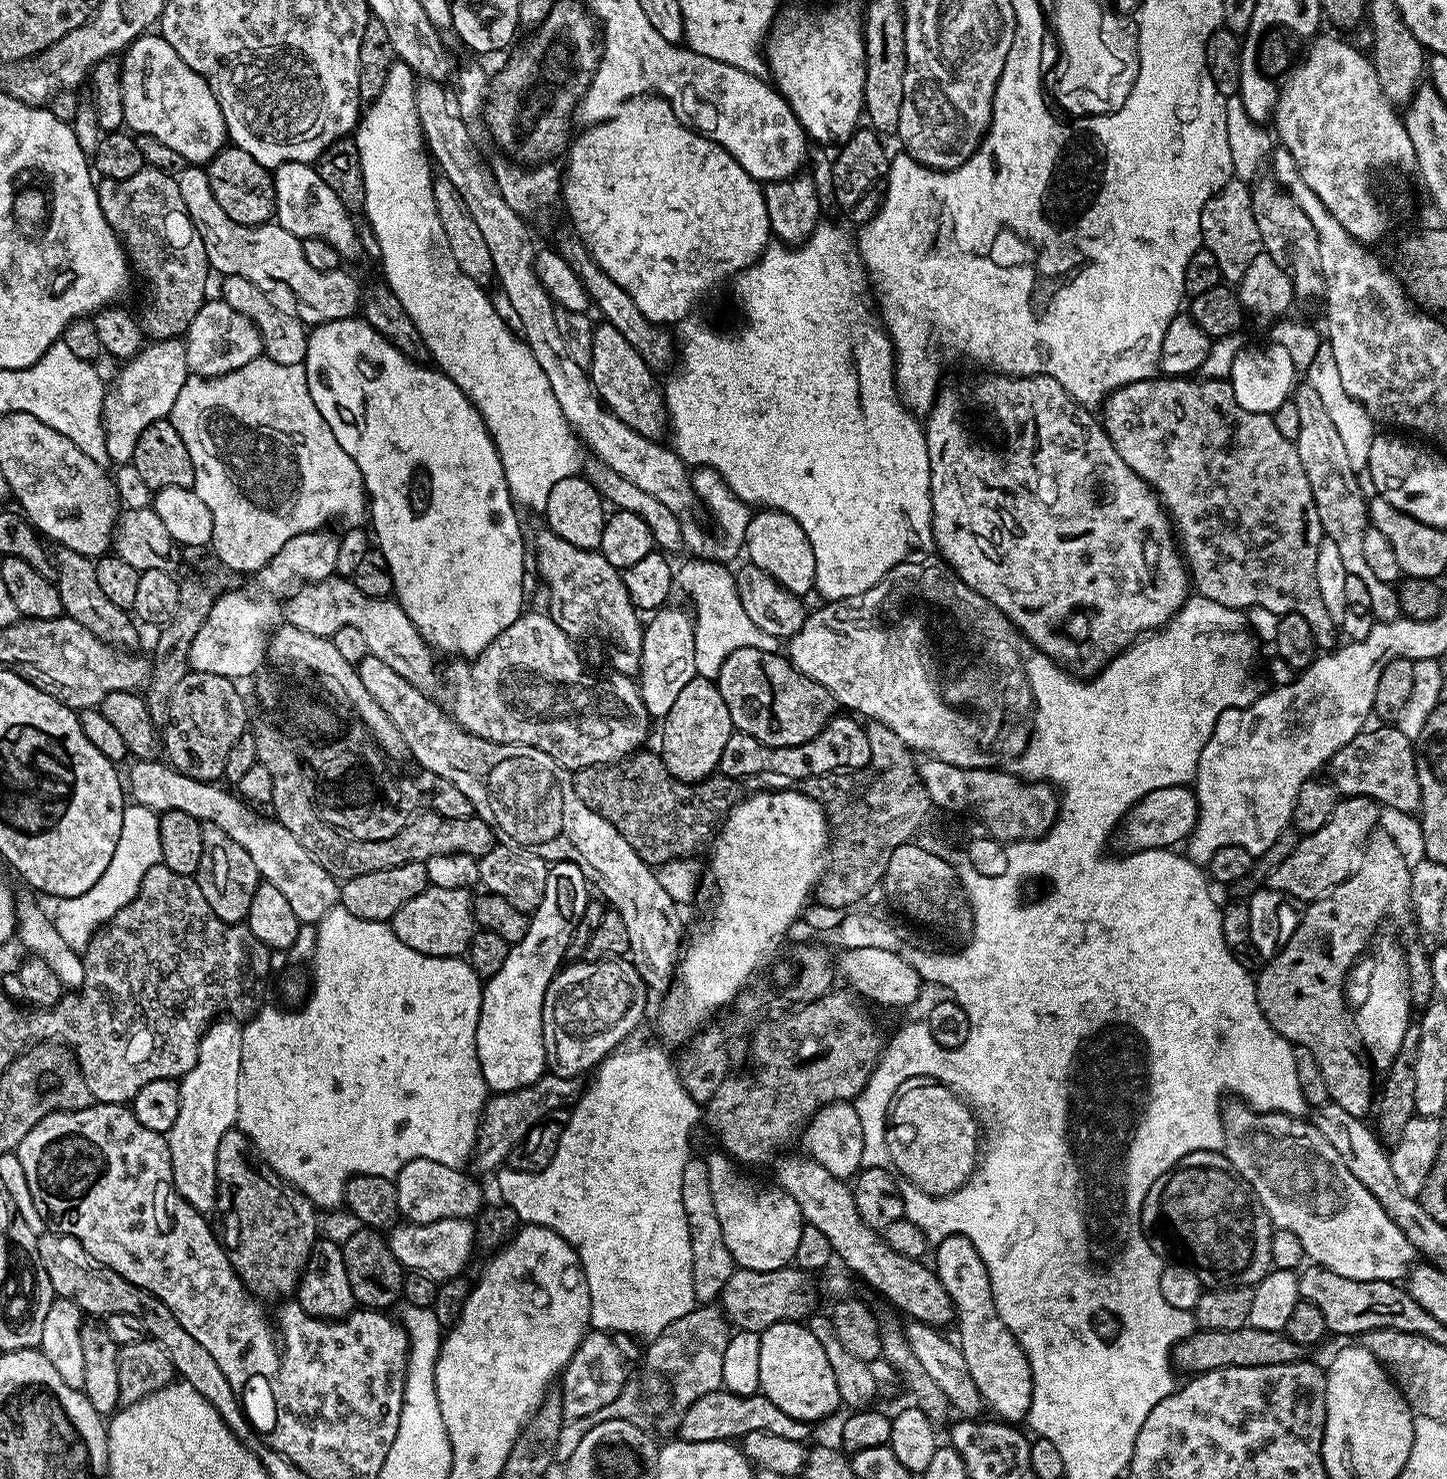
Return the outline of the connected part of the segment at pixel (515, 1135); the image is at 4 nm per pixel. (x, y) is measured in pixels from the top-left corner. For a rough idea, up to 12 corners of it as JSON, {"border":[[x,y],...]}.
{"border":[[545,1074],[517,1092],[489,1095],[476,1160],[495,1173],[579,1079]]}

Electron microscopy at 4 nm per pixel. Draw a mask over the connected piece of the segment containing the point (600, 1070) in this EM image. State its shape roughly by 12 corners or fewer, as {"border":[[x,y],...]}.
{"border":[[660,1048],[595,1069],[550,1166],[495,1173],[586,1270],[591,1327],[698,1304],[701,1105]]}

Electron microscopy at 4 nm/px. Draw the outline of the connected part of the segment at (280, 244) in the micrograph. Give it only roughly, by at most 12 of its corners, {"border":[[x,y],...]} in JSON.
{"border":[[203,167],[178,179],[208,267],[308,326],[357,315],[361,285],[314,270],[276,222],[234,222]]}

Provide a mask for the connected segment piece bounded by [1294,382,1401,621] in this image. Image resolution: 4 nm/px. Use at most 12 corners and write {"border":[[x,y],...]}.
{"border":[[1297,383],[1294,443],[1325,537],[1366,582],[1377,621],[1401,619],[1396,588],[1370,570],[1361,477],[1322,398]]}

